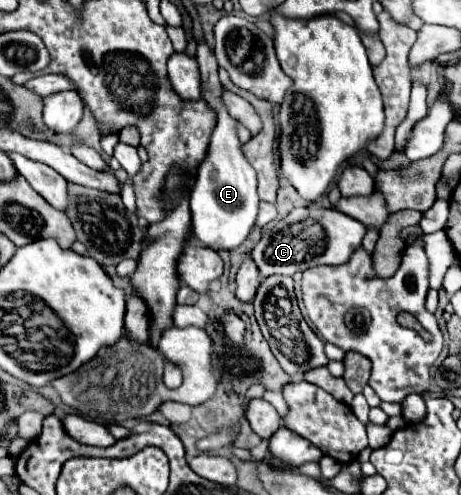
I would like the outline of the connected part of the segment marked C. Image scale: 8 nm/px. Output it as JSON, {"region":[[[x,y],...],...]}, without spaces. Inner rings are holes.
{"region":[[[292,209],[288,217],[278,221],[272,229],[262,233],[262,239],[252,249],[252,259],[260,269],[260,275],[294,275],[296,271],[306,271],[316,265],[340,265],[350,259],[350,255],[362,245],[366,227],[344,215],[338,209]]]}

